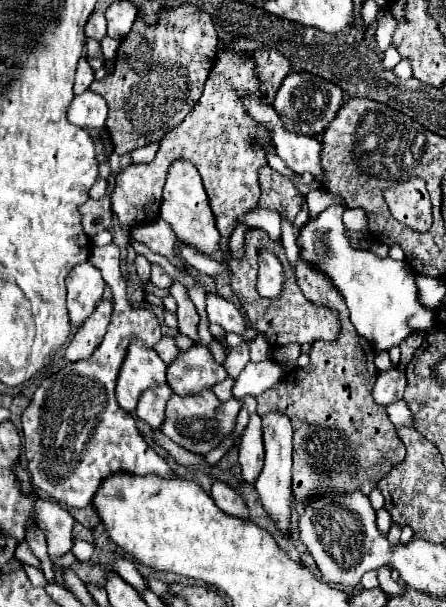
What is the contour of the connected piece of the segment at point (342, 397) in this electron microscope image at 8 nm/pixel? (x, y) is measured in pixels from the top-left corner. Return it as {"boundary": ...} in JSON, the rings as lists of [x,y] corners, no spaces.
{"boundary":[[[298,259],[296,283],[302,293],[316,305],[334,309],[340,323],[340,335],[332,343],[312,343],[310,365],[288,371],[280,383],[258,395],[258,415],[272,409],[284,411],[294,427],[294,465],[292,491],[296,501],[328,491],[362,489],[366,495],[374,485],[398,465],[406,451],[404,443],[396,439],[396,427],[390,423],[386,407],[374,403],[372,387],[378,377],[374,365],[376,351],[350,323],[348,309],[336,287],[308,263]]]}

